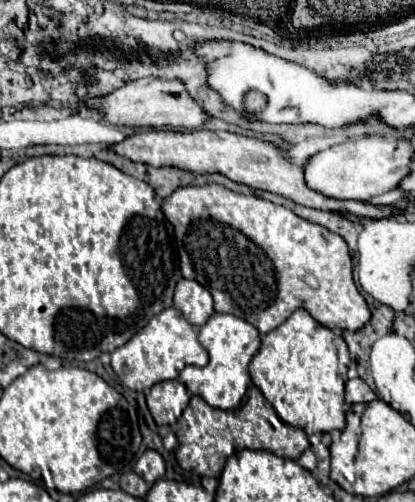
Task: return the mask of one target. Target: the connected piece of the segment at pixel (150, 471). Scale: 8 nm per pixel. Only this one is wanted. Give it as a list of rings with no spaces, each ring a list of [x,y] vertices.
[[[147,450],[135,464],[135,472],[139,476],[143,476],[143,480],[151,486],[153,482],[161,480],[165,476],[165,462],[161,458],[159,452],[155,450]]]

